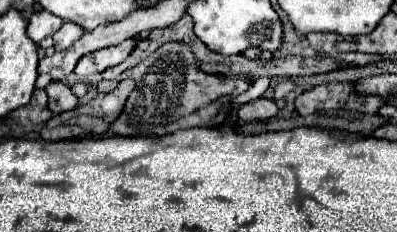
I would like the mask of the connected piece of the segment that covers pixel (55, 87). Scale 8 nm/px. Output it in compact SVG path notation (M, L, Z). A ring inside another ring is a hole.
M51 82L45 90L49 94L49 108L53 114L61 114L77 106L77 96L63 82Z

